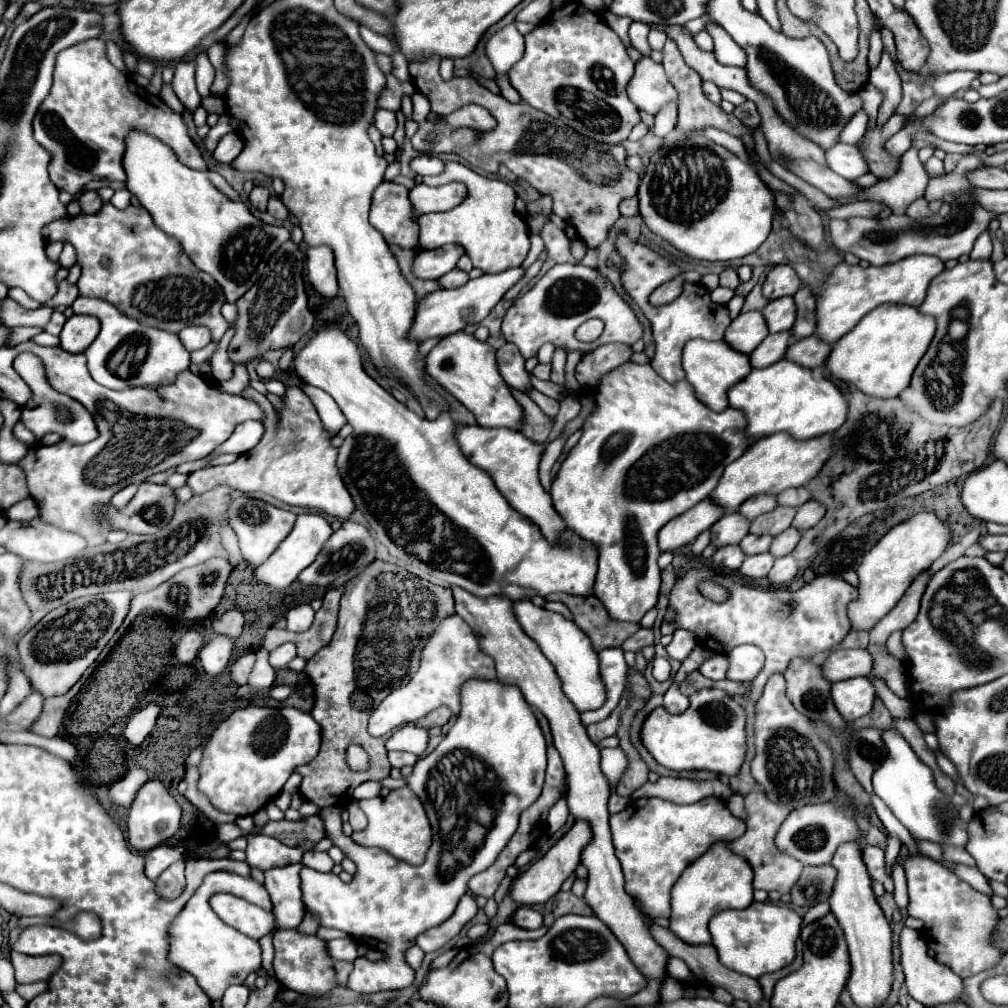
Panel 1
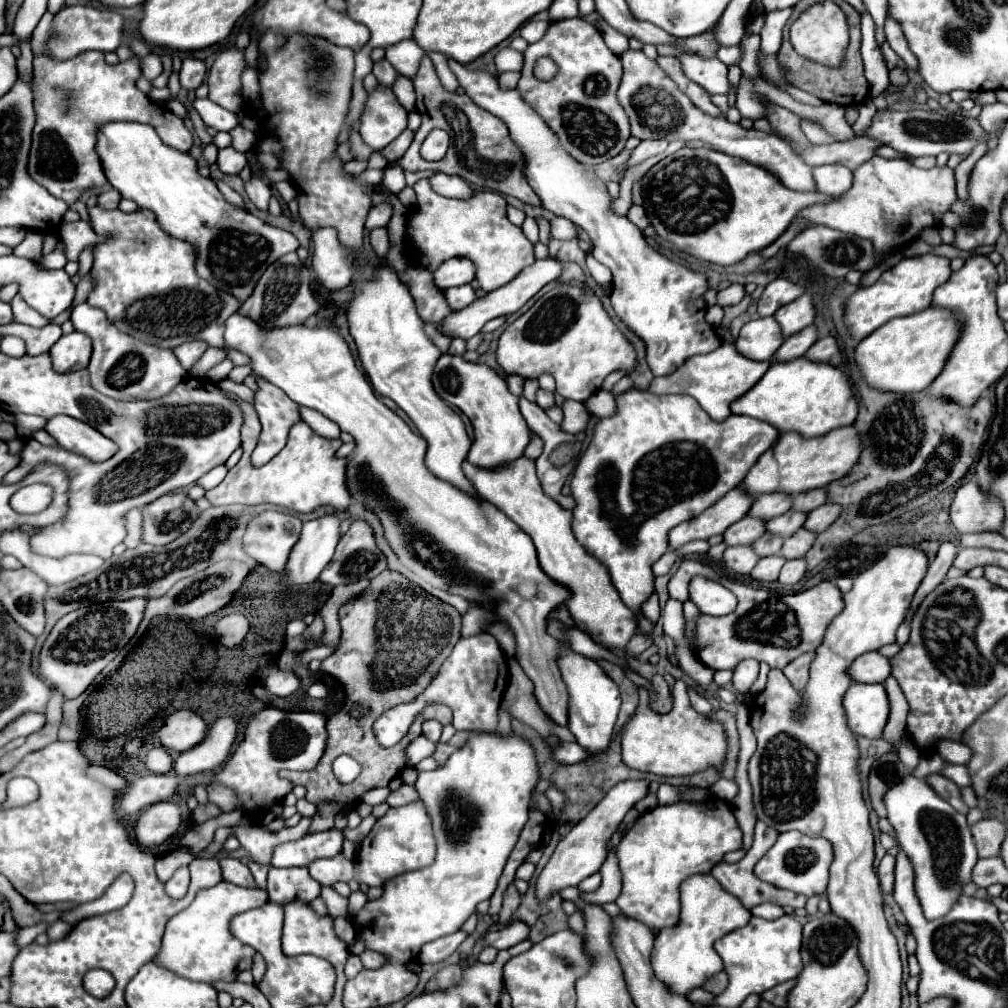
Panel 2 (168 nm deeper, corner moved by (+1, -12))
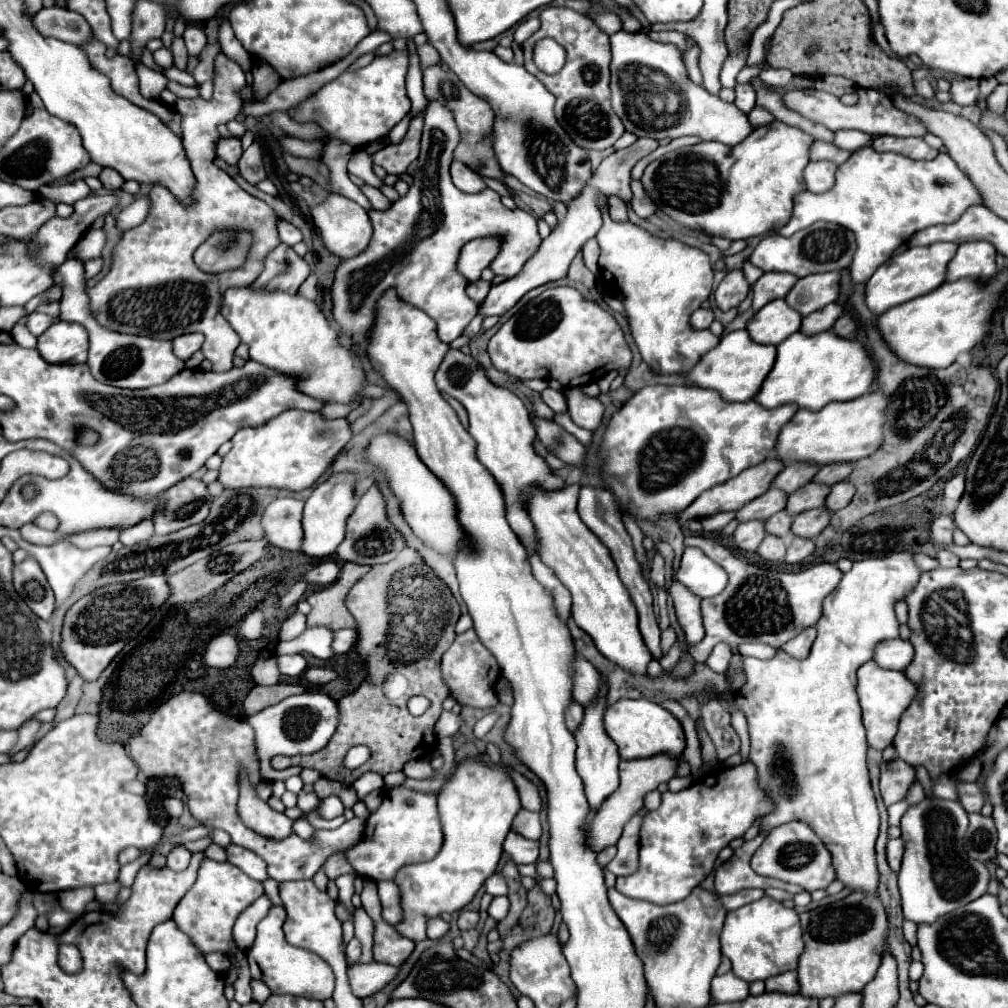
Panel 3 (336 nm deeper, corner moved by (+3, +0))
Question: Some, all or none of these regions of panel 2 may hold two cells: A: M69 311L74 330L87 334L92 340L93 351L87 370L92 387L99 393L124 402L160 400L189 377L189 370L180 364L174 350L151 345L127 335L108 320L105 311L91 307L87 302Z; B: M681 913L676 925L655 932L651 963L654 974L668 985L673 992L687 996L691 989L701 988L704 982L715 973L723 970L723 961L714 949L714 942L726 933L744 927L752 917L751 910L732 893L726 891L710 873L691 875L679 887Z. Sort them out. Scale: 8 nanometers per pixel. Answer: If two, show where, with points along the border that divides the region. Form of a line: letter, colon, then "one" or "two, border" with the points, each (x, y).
A: one
B: one

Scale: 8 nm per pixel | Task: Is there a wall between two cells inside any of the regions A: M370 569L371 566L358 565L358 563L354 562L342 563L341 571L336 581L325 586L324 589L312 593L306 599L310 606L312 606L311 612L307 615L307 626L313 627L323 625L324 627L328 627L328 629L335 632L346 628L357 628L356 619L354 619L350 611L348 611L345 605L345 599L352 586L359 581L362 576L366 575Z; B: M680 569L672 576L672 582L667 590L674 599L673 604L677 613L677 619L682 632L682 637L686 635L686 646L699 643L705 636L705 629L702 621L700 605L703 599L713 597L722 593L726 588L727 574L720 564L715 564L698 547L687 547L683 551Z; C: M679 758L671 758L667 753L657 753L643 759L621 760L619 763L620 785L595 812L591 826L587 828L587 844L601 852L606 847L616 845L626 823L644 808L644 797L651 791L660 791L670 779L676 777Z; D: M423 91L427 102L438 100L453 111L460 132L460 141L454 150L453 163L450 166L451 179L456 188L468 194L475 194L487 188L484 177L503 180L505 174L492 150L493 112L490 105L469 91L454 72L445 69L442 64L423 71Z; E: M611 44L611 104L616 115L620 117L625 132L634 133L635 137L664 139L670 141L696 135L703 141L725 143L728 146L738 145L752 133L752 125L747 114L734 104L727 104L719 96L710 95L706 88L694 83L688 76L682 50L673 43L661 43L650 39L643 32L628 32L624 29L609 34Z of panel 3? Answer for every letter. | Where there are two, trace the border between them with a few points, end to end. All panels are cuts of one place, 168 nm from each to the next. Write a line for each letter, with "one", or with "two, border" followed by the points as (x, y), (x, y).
A: one
B: two, border (674, 576), (688, 589), (702, 599)
C: one
D: two, border (453, 160), (460, 160), (483, 178)
E: one

